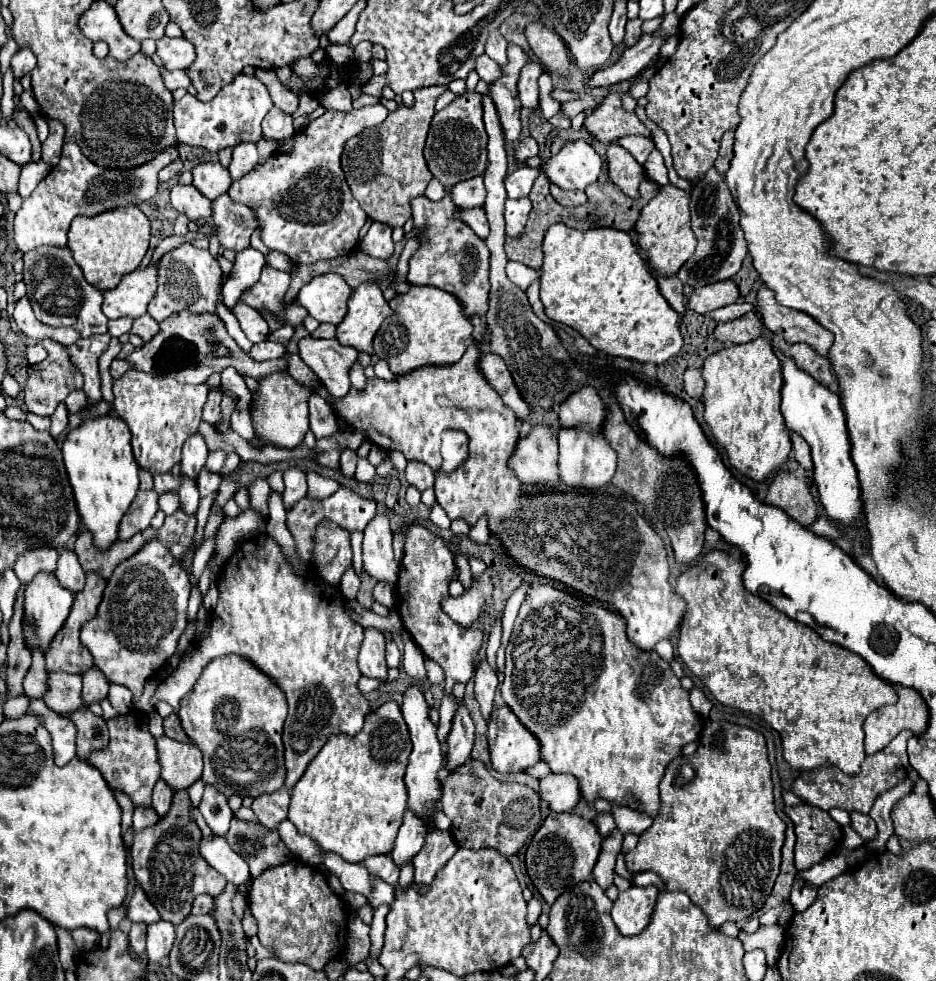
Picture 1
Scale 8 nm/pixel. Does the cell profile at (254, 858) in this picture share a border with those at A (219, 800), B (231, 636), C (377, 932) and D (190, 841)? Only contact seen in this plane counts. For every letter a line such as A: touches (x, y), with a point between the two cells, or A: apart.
A: touches (228, 826)
B: touches (265, 825)
C: apart
D: apart

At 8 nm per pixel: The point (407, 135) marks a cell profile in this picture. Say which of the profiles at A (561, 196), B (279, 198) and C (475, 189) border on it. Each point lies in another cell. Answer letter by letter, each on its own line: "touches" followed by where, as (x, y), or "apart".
A: apart
B: touches (343, 170)
C: apart

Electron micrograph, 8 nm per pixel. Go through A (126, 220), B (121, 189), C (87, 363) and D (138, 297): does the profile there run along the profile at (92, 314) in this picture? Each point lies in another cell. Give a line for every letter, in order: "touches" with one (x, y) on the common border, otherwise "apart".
A: touches (82, 271)
B: touches (45, 244)
C: touches (95, 333)
D: touches (101, 308)

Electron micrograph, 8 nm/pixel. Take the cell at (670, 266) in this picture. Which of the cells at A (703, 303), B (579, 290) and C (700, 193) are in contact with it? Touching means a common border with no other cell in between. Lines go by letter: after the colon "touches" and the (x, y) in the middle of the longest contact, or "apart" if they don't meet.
A: apart
B: touches (644, 258)
C: touches (693, 233)

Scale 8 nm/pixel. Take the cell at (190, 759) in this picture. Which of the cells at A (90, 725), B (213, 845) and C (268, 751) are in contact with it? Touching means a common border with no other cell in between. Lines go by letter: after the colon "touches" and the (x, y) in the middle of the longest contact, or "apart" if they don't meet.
A: apart
B: apart
C: touches (202, 756)

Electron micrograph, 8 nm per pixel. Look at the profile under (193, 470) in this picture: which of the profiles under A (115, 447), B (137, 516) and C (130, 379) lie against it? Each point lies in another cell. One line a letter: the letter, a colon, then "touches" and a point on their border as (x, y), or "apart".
A: apart
B: apart
C: touches (183, 444)

